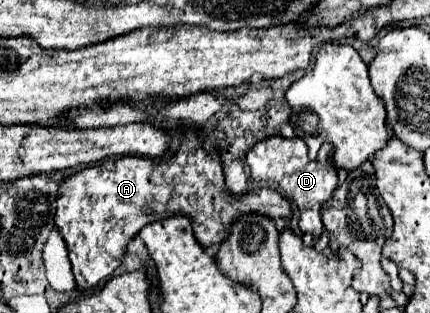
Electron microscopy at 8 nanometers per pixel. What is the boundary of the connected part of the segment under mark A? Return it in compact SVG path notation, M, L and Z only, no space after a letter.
M200 129L184 131L186 135L178 151L160 163L146 157L120 157L82 169L60 185L54 221L68 245L76 283L94 283L94 287L120 267L120 257L130 239L152 221L148 203L178 203L178 213L190 217L194 235L202 247L220 245L230 225L244 213L260 211L270 219L292 217L290 201L272 187L242 195L230 193L224 183L220 149L206 151Z

